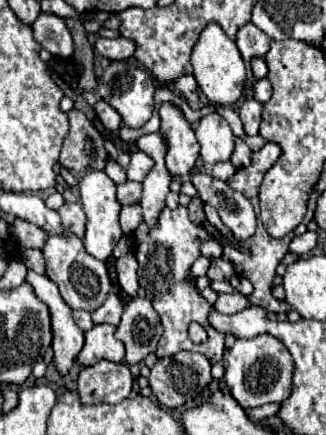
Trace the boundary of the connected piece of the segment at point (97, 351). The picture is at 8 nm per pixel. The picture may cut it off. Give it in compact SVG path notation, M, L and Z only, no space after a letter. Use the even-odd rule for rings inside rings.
M97 324L89 332L85 332L85 346L77 356L81 366L95 366L101 360L121 362L125 354L125 346L115 338L115 326Z

